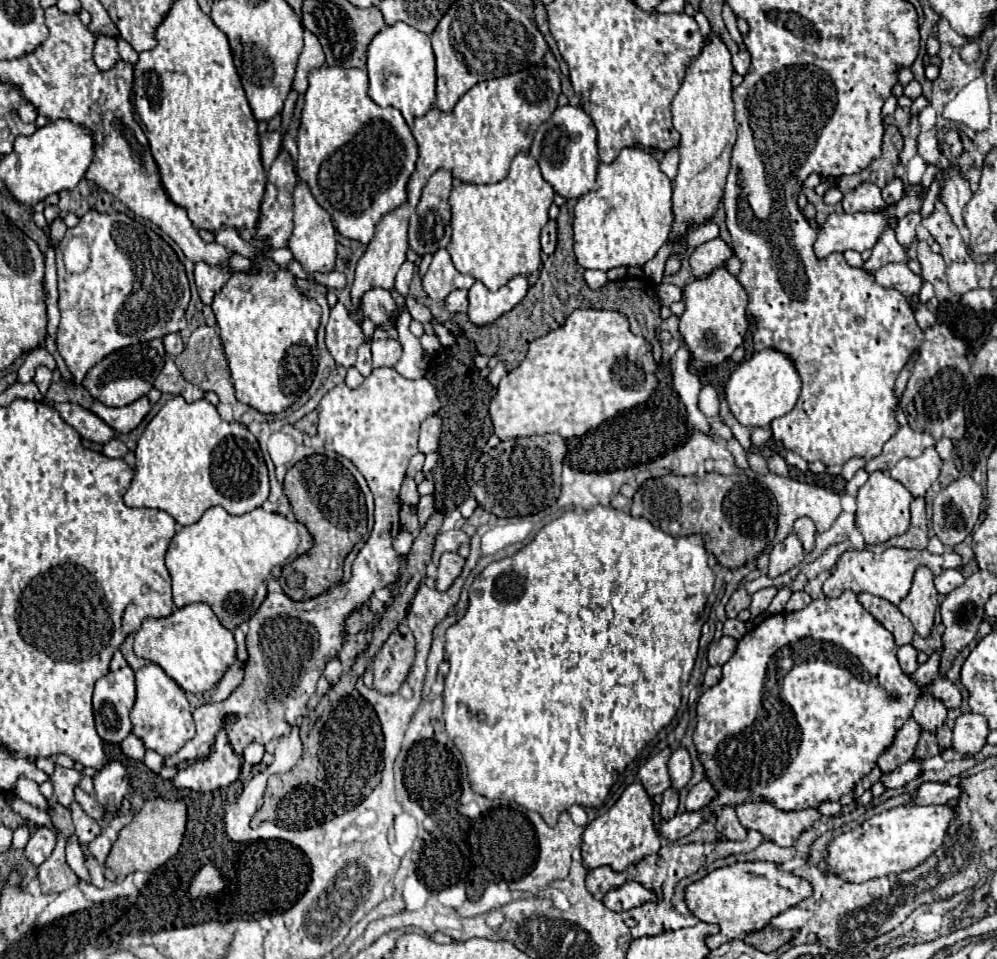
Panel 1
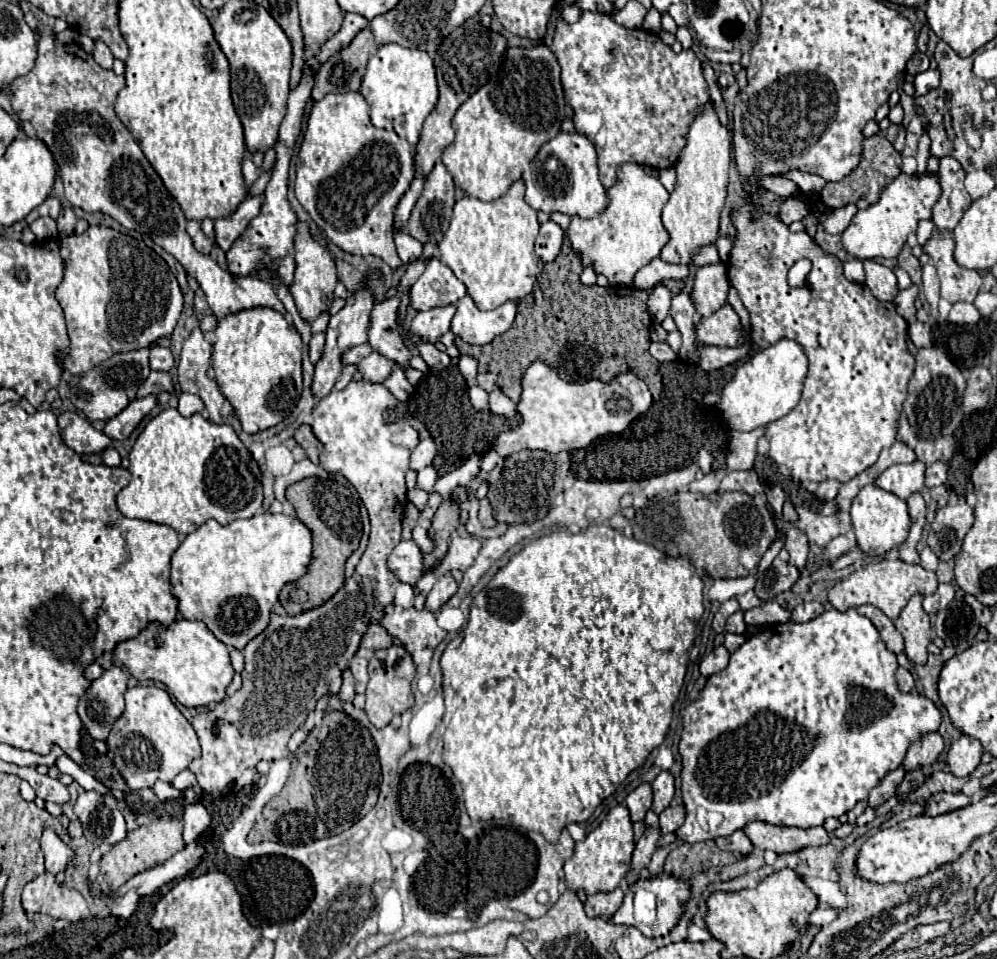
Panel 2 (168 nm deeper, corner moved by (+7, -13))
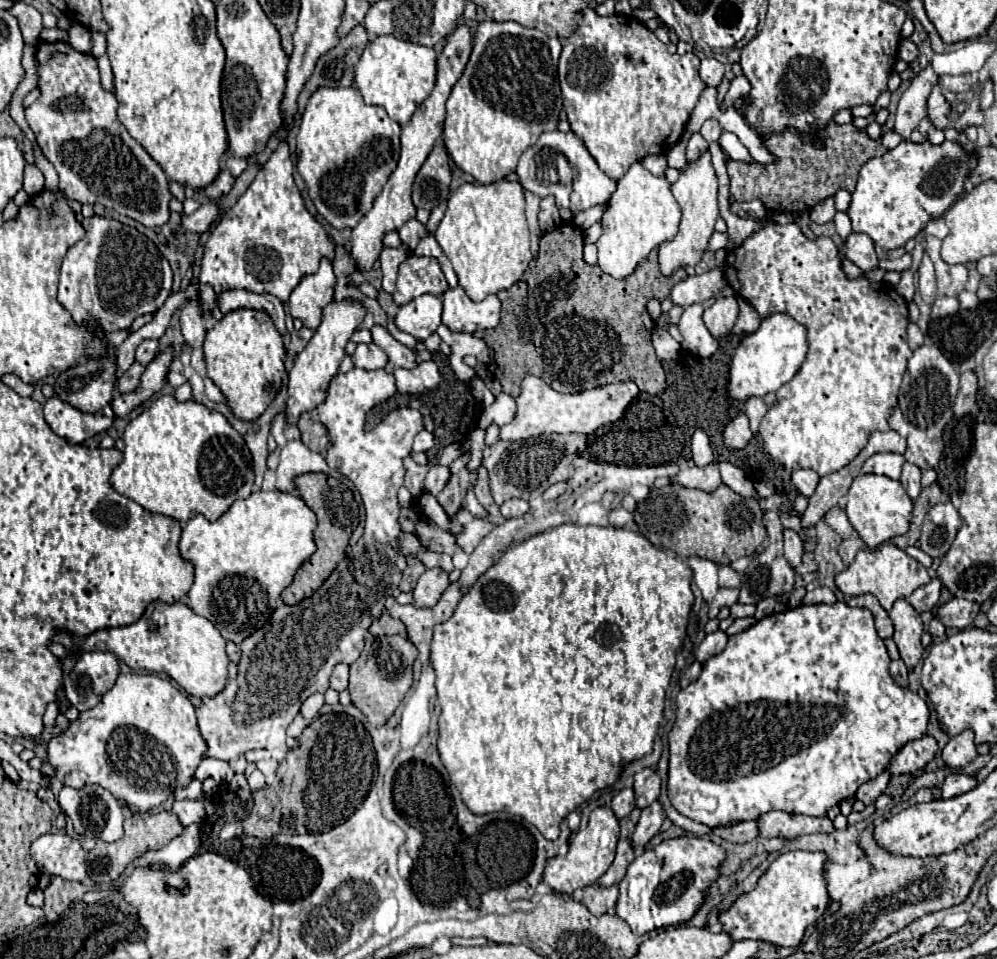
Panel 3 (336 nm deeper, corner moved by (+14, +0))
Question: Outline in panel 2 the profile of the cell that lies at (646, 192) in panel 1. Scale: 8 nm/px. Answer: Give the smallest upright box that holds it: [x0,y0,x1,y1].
[566,163,670,285]

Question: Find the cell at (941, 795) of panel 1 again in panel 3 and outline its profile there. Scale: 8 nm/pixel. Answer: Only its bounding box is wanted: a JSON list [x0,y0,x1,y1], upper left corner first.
[941,774,977,798]

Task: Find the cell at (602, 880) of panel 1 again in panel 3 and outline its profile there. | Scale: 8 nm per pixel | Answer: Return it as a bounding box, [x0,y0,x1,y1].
[583,886,619,916]

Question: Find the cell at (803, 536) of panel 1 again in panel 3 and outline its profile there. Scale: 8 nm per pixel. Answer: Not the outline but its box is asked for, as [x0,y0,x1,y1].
[785,530,803,568]

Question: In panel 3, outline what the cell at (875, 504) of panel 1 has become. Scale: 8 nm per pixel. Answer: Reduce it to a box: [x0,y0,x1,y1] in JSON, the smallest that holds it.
[845,474,913,548]

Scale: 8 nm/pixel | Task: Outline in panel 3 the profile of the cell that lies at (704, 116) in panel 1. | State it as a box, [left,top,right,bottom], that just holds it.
[659,150,719,276]

